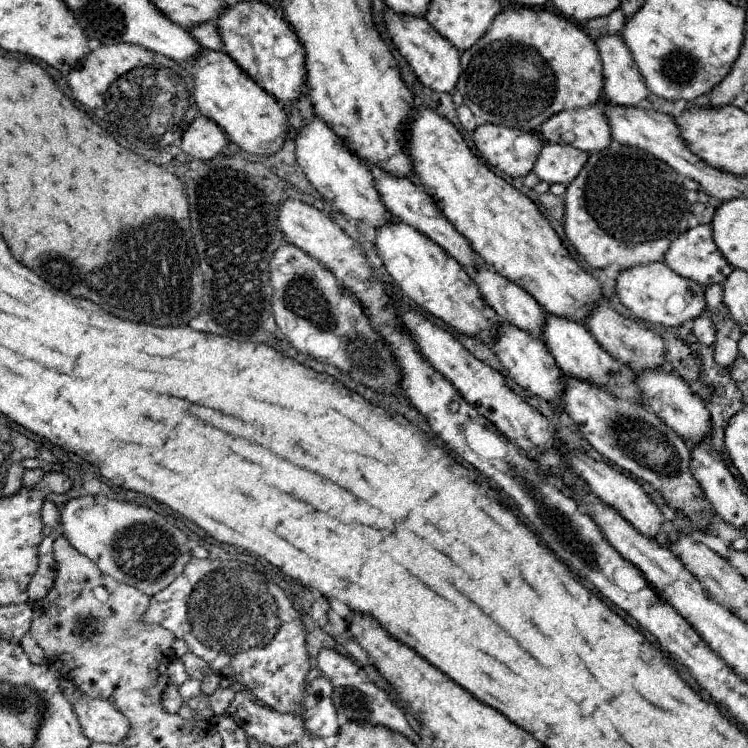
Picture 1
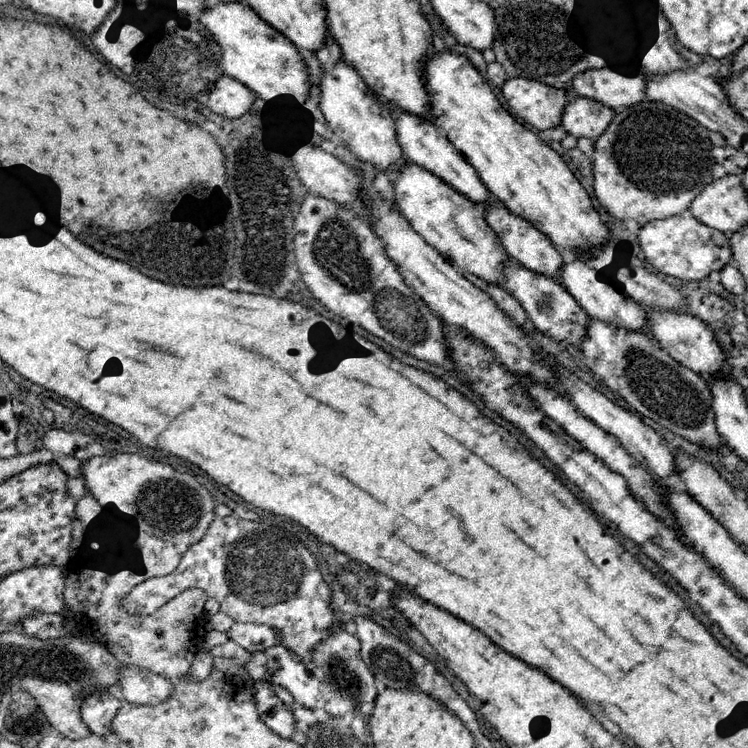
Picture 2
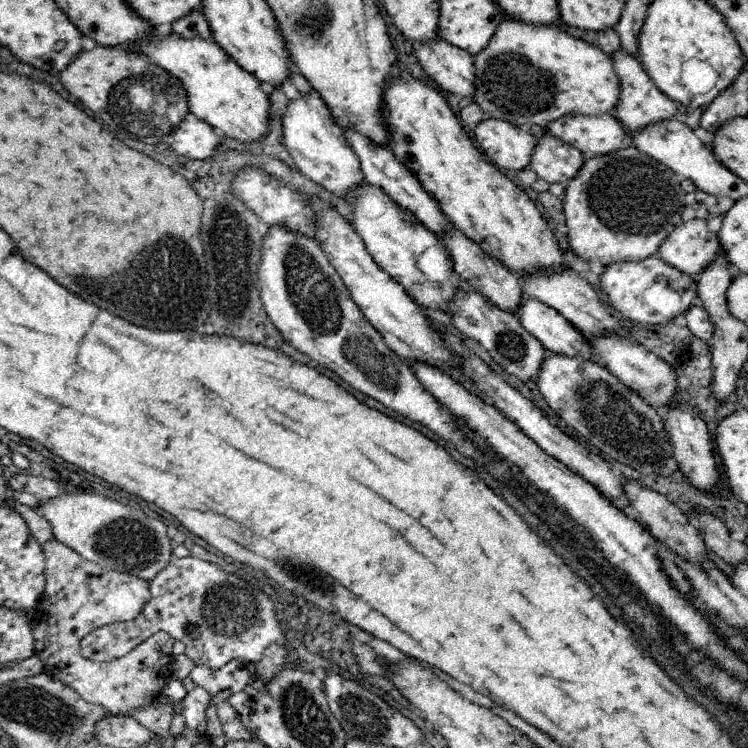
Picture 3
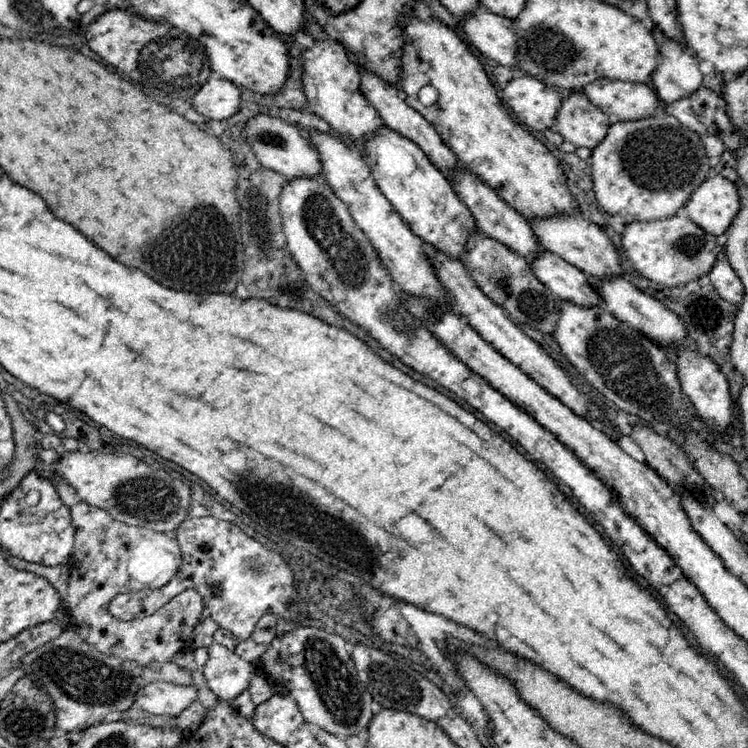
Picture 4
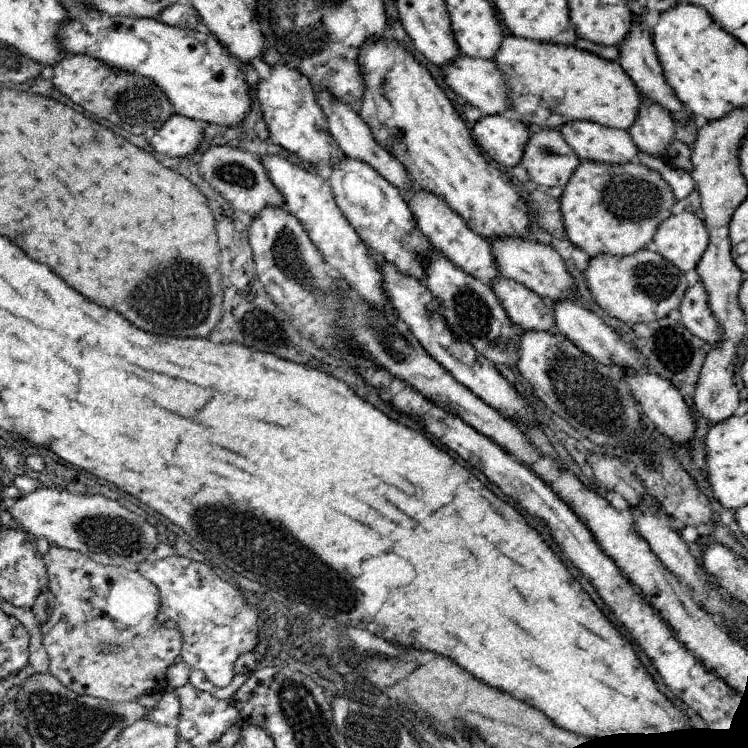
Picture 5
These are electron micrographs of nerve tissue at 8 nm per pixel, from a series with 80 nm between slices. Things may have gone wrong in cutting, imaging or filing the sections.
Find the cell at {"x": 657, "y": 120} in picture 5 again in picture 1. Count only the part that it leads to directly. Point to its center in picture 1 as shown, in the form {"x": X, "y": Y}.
{"x": 624, "y": 85}

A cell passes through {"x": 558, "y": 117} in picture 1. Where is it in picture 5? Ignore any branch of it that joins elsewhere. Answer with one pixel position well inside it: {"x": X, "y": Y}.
{"x": 592, "y": 142}

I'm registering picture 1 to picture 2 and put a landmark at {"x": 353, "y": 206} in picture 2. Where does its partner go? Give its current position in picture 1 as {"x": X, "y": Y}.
{"x": 323, "y": 248}

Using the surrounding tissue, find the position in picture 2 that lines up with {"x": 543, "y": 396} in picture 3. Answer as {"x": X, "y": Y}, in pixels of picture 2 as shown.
{"x": 574, "y": 352}

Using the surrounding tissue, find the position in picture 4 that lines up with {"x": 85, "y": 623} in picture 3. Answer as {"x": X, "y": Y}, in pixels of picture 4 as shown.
{"x": 111, "y": 582}

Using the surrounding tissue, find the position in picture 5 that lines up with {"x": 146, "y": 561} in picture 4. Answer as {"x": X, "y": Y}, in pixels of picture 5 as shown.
{"x": 119, "y": 602}

